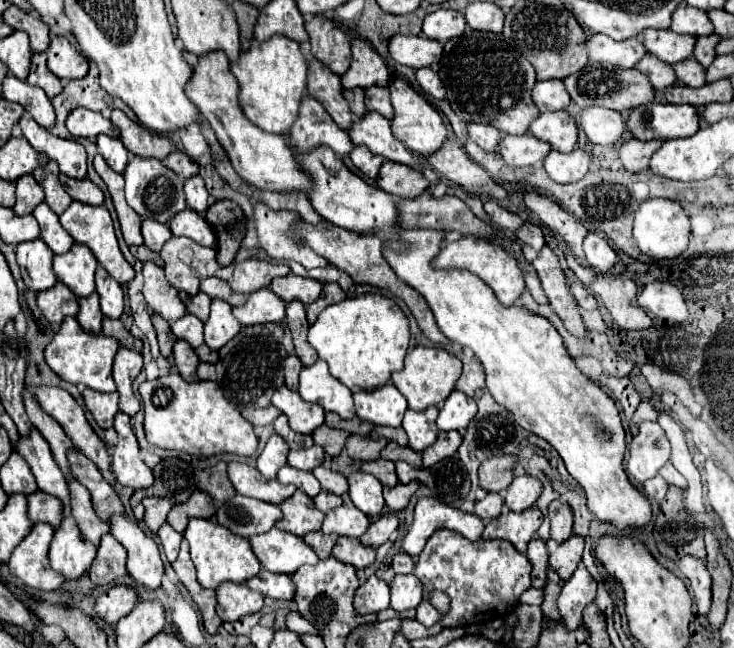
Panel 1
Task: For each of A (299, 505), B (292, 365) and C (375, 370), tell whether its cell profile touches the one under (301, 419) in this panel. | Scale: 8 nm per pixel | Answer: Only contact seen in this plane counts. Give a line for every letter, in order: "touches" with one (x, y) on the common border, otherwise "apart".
A: apart
B: touches (289, 388)
C: apart

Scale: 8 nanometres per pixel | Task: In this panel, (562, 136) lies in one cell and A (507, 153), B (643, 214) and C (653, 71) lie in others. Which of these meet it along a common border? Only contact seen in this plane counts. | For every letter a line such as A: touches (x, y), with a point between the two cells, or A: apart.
A: touches (540, 139)
B: apart
C: apart

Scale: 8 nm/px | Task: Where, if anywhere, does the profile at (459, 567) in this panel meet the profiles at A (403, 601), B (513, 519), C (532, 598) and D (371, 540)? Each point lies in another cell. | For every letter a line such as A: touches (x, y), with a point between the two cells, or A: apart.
A: touches (422, 587)
B: touches (506, 540)
C: touches (522, 593)
D: apart

